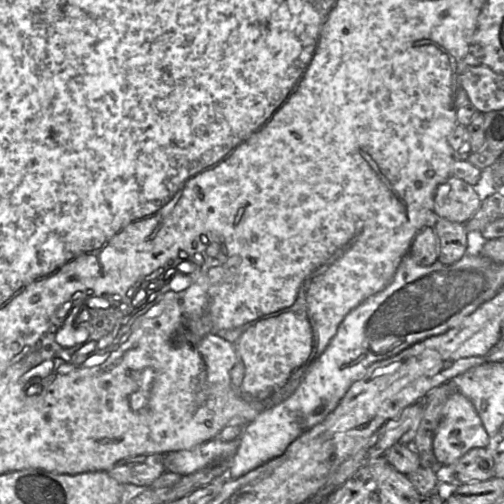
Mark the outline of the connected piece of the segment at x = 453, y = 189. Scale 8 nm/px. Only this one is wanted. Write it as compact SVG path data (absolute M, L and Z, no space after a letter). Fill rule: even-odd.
M450 176L434 194L434 217L465 224L478 211L482 196L462 179Z

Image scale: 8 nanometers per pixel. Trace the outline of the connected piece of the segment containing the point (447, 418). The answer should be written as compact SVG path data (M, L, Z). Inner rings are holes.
M456 391L447 400L440 423L433 437L433 452L438 462L446 467L453 465L467 451L486 447L490 436L486 432L473 403Z

